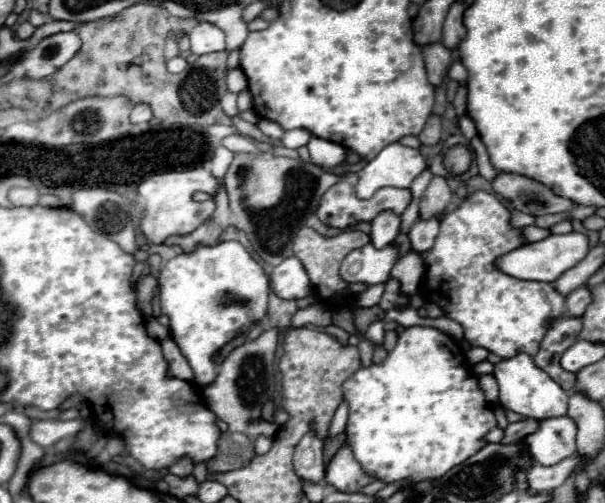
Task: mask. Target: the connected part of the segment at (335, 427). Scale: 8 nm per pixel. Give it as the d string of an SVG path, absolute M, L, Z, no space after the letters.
M343 401L343 403L337 407L335 415L333 415L333 421L331 421L331 427L329 427L329 435L339 435L339 433L345 431L347 413L349 413L349 405L347 405L347 401Z

